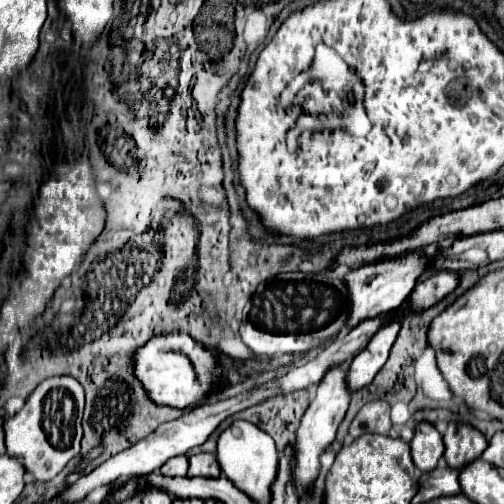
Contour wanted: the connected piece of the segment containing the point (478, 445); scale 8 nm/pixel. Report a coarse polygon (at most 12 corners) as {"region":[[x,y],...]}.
{"region":[[448,423],[444,459],[452,469],[476,461],[488,441],[470,425]]}

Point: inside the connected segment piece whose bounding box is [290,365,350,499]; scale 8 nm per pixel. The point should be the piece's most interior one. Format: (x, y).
(318, 427)

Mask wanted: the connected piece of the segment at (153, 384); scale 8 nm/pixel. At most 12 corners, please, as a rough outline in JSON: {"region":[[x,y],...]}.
{"region":[[184,333],[136,351],[152,401],[176,409],[210,395],[226,367]]}

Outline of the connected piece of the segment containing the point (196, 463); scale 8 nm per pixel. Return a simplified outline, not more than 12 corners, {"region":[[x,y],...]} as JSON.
{"region":[[192,455],[188,475],[220,477],[216,455]]}

